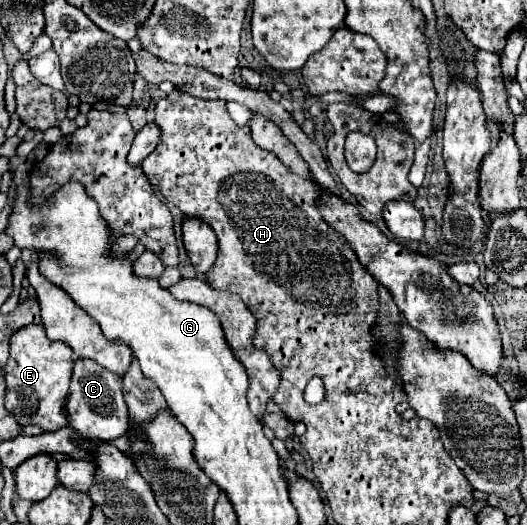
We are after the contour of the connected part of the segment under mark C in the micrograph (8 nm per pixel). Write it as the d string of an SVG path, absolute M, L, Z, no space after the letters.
M78 357L74 361L70 395L66 399L68 425L82 439L112 441L128 431L128 407L122 397L122 377L98 365L94 359Z

